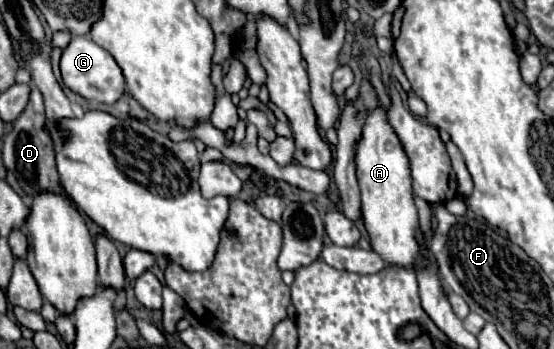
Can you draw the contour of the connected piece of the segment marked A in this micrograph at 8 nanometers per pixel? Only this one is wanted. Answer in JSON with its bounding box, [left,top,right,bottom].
[357,108,419,268]

